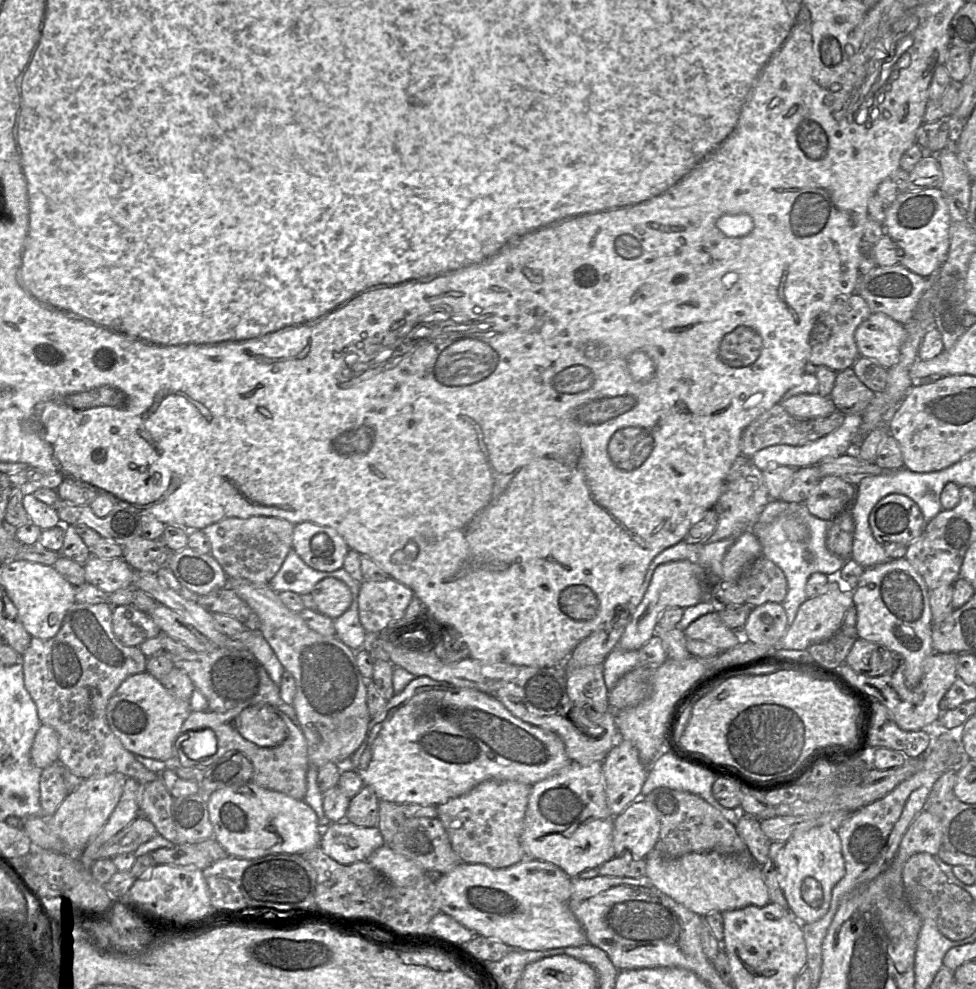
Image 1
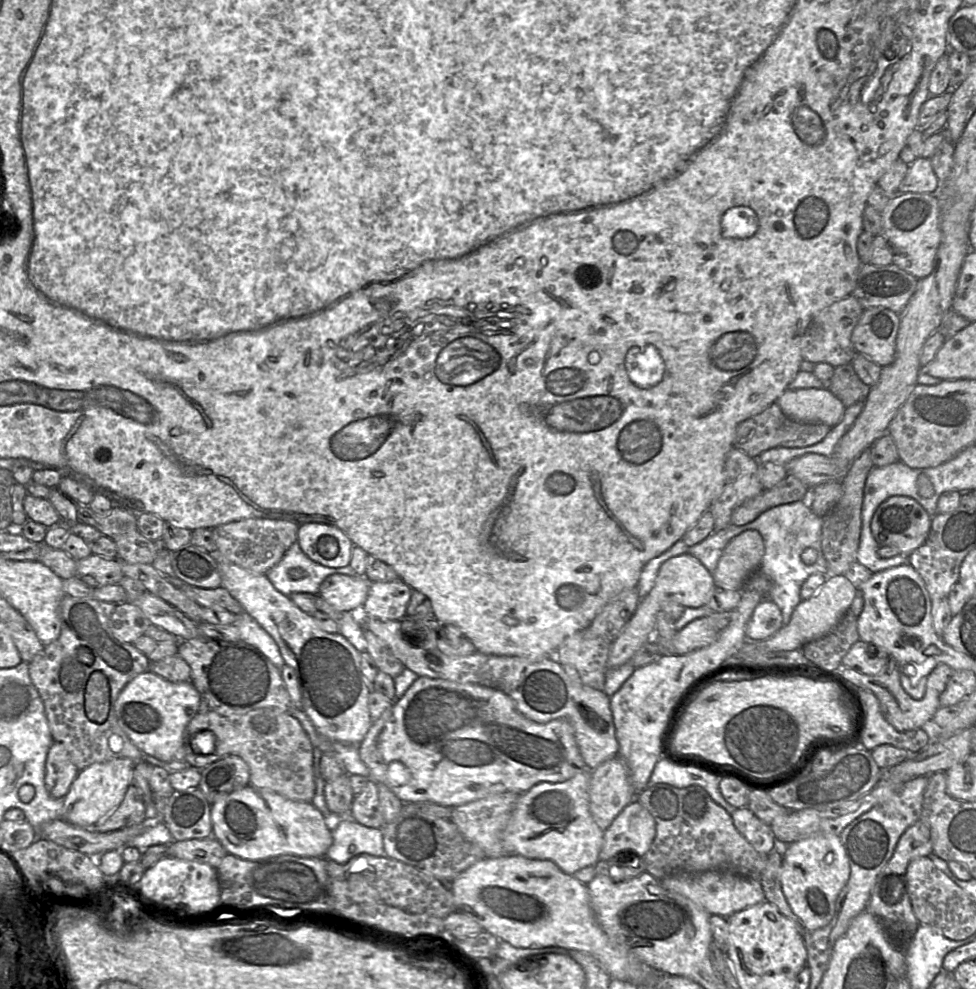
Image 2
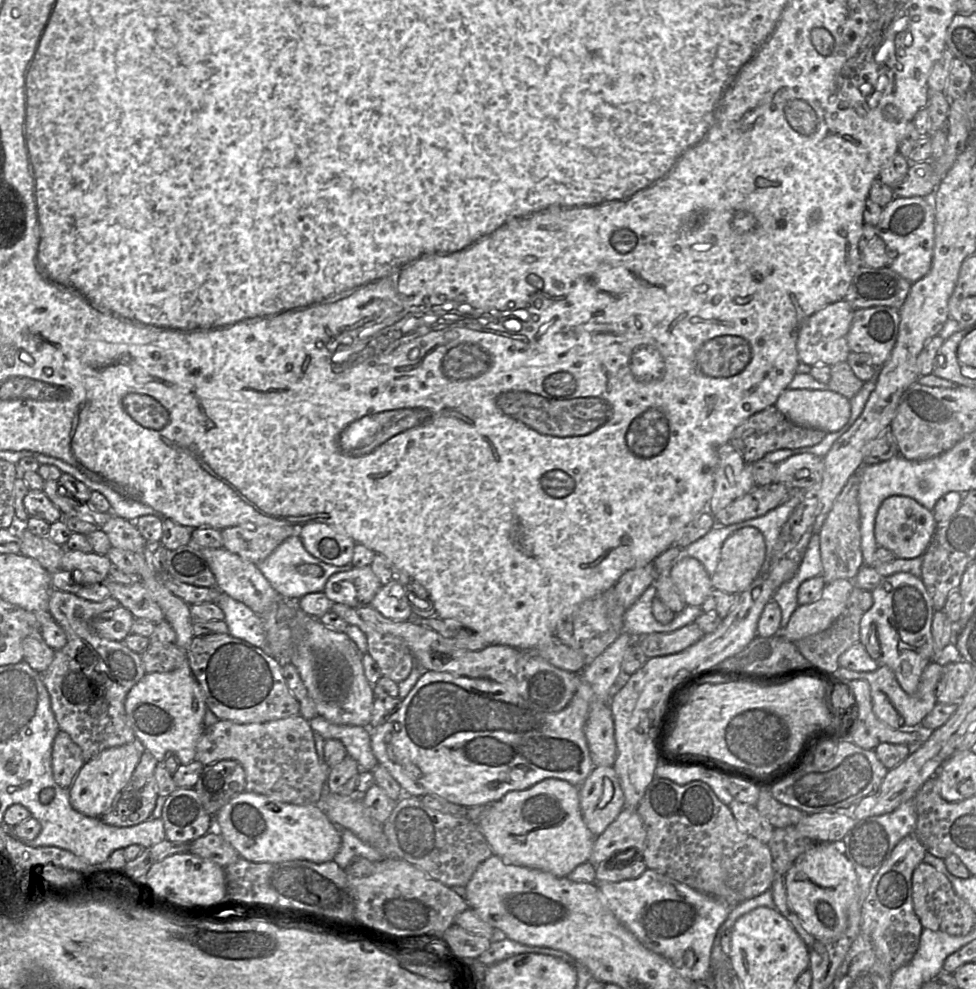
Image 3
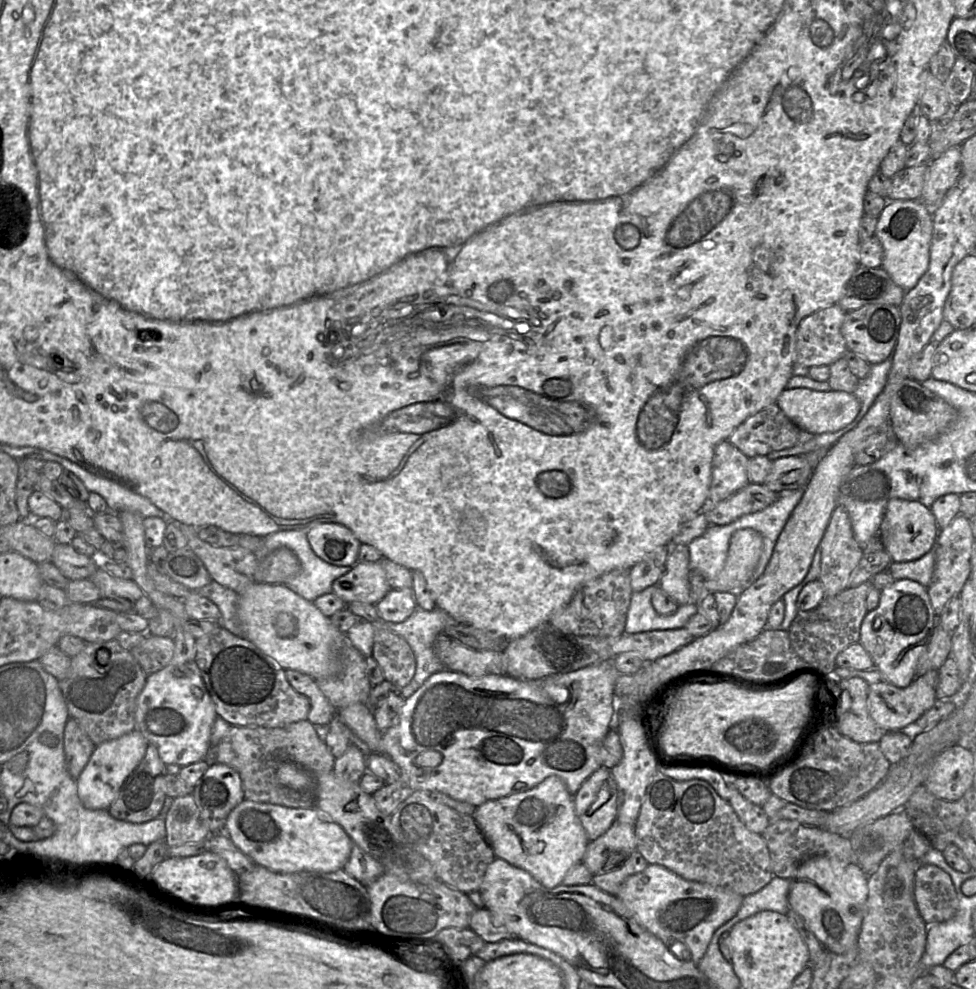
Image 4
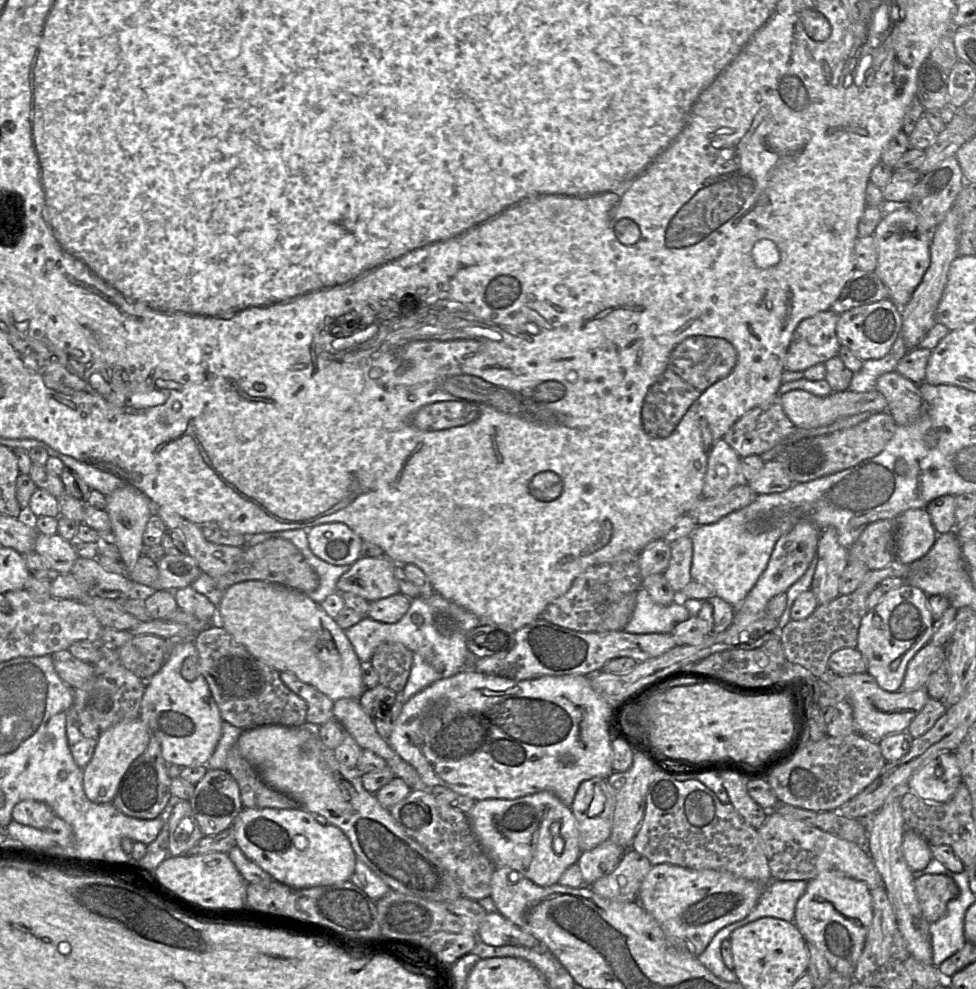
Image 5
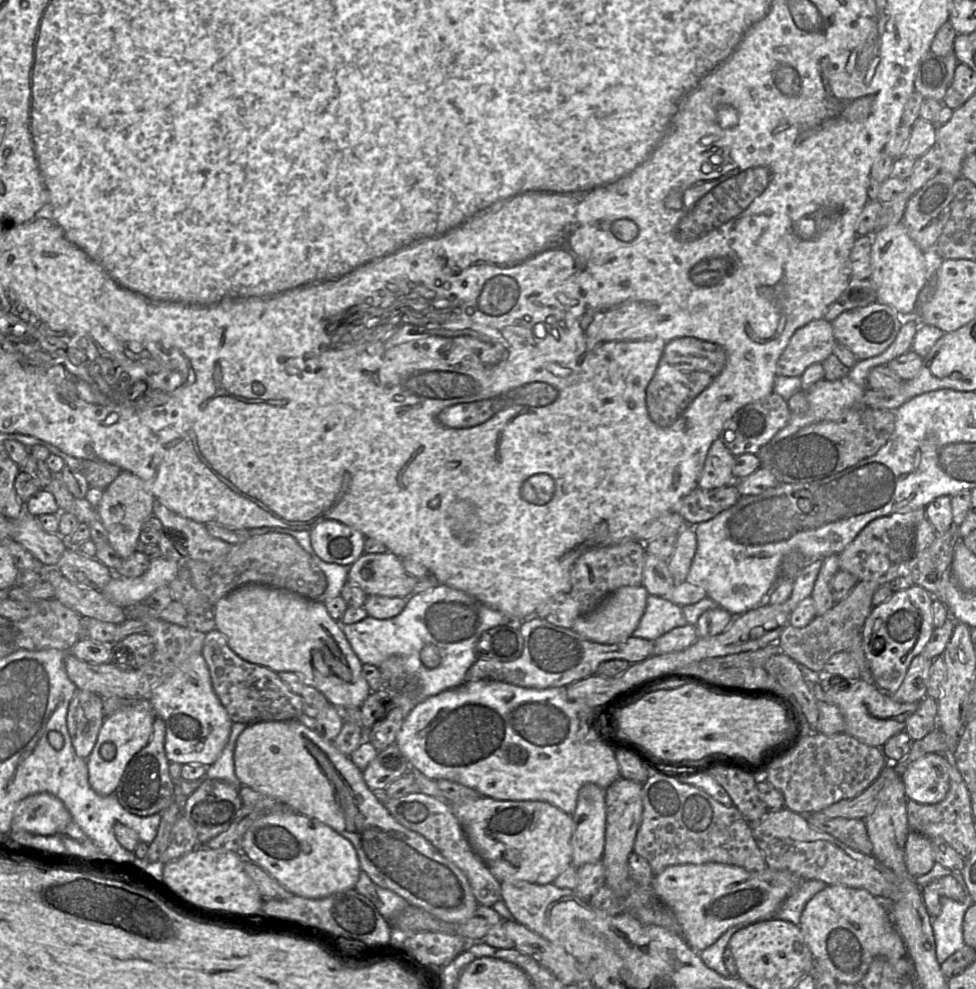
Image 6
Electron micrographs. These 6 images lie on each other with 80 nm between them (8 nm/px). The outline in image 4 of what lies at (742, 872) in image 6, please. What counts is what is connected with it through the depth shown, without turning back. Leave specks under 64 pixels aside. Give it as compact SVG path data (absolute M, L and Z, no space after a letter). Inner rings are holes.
M648 864L642 872L629 876L617 897L634 913L641 926L660 938L669 948L673 942L685 944L692 954L690 960L697 966L706 953L714 932L736 915L744 898L730 890L684 879L658 864Z

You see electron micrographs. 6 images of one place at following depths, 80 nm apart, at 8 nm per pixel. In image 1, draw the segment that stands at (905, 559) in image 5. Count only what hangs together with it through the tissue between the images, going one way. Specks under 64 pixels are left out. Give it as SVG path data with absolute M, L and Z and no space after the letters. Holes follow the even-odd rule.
M902 494L885 496L869 515L872 534L883 547L890 543L908 546L923 533L926 525L919 506Z

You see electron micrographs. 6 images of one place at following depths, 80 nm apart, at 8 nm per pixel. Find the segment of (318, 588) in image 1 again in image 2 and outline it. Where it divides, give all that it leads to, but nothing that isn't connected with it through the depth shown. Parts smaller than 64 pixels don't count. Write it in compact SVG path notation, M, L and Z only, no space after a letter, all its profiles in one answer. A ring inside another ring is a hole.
M332 574L320 584L318 595L337 611L348 612L363 606L370 583L365 576Z

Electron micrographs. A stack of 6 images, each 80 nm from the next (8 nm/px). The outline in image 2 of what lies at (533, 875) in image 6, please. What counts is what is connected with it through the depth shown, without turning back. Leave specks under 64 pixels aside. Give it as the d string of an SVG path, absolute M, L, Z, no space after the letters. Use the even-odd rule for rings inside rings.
M585 769L567 781L541 782L520 794L504 832L507 852L529 859L552 861L568 875L594 866L599 861L604 831L590 812L590 778L591 770Z

